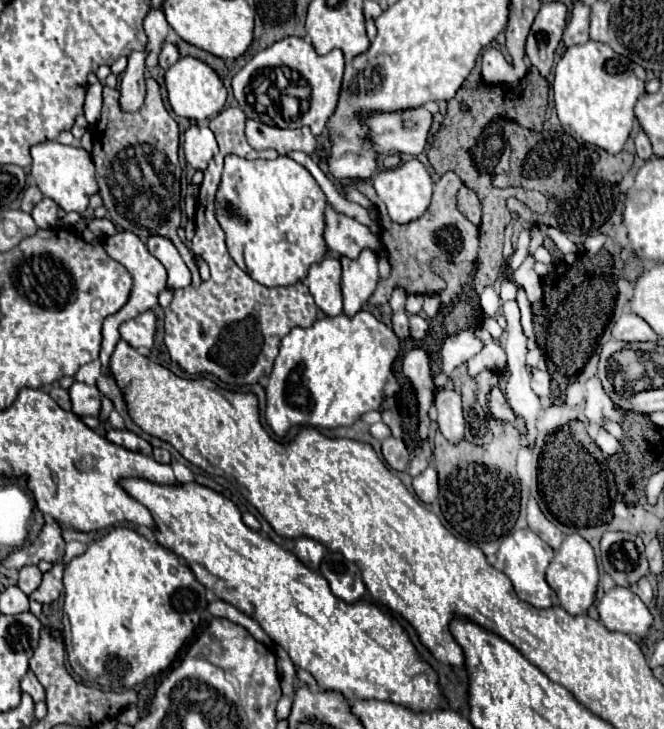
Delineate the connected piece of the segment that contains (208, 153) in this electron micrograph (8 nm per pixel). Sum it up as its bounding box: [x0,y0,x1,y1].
[184,126,218,170]

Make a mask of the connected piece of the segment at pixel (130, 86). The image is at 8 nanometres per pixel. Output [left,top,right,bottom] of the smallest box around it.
[120,52,148,112]

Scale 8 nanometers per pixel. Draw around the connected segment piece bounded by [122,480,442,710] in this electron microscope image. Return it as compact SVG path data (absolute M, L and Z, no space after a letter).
M122 480L122 486L154 516L154 536L158 544L186 558L198 582L210 588L220 600L252 616L262 626L262 630L288 652L296 668L308 670L316 678L322 690L334 690L342 694L348 702L376 698L390 700L412 710L438 708L442 692L438 688L436 672L418 656L402 626L396 620L388 618L374 604L348 604L344 600L338 600L330 592L330 586L320 572L306 568L292 552L280 548L270 538L264 538L258 532L250 530L242 522L240 510L234 502L196 482L184 486L160 486L148 480Z

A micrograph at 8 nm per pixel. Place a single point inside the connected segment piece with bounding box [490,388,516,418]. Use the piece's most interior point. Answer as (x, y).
(498, 406)

